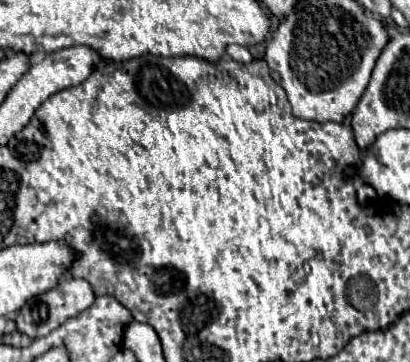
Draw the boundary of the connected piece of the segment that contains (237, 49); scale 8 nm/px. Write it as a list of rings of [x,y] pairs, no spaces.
[[[230,45],[230,47],[226,49],[226,55],[228,55],[230,59],[238,61],[238,63],[250,63],[250,61],[252,61],[252,55],[250,55],[250,51],[248,51],[244,45]]]

